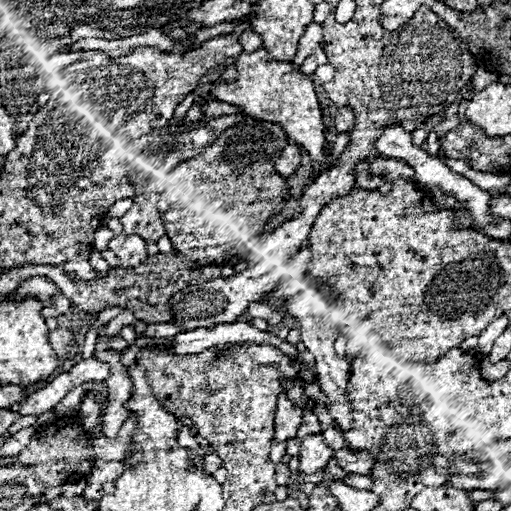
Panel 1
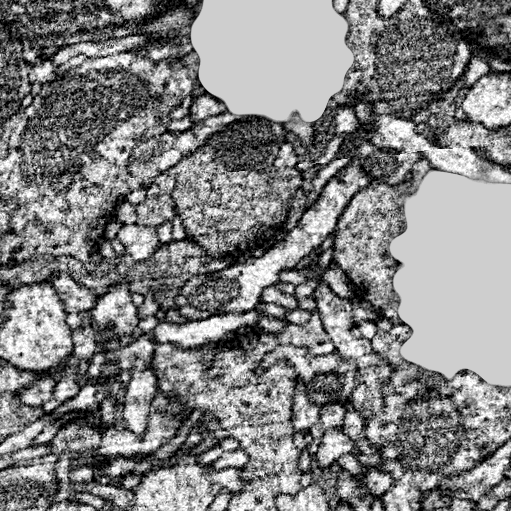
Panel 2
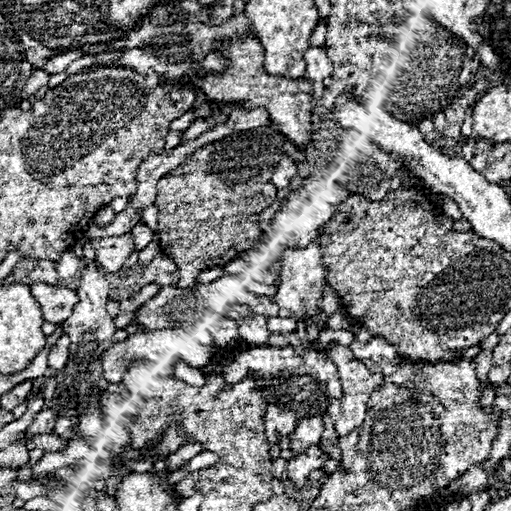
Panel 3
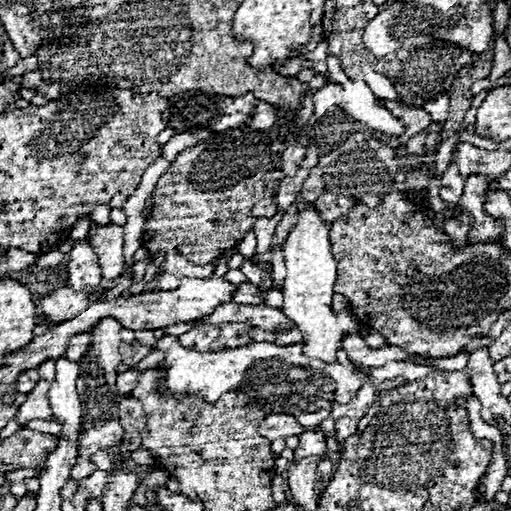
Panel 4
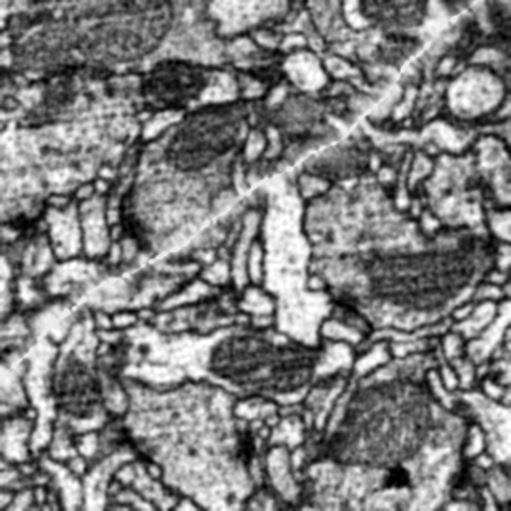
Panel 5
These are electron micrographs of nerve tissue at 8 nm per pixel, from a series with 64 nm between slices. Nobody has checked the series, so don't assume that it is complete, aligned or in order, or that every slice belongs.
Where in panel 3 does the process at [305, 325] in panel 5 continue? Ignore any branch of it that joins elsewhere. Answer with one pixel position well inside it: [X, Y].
[303, 276]

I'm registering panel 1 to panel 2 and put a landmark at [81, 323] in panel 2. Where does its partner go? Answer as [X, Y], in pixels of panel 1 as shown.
[63, 330]

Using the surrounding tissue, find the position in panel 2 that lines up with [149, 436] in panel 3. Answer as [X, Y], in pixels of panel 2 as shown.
[173, 435]

